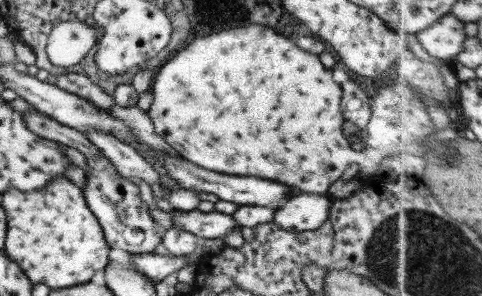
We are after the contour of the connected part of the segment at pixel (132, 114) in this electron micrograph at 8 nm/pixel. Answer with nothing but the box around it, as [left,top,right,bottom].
[104,104,178,156]

